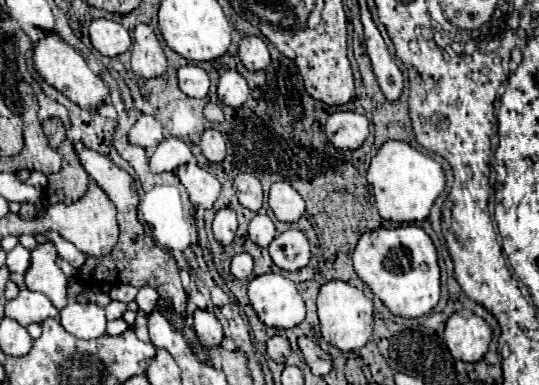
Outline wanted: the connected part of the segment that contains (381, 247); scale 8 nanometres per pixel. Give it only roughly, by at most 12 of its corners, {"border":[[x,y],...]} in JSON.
{"border":[[416,225],[360,237],[354,271],[400,317],[440,299],[432,239]]}

